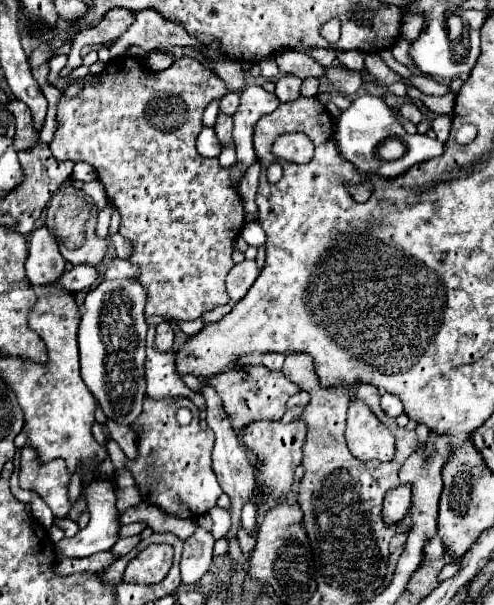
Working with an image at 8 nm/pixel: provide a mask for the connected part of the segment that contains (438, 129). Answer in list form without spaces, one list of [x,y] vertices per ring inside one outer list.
[[[450,114],[431,115],[431,128],[435,131],[437,140],[442,143],[449,137],[451,124],[452,115]]]

